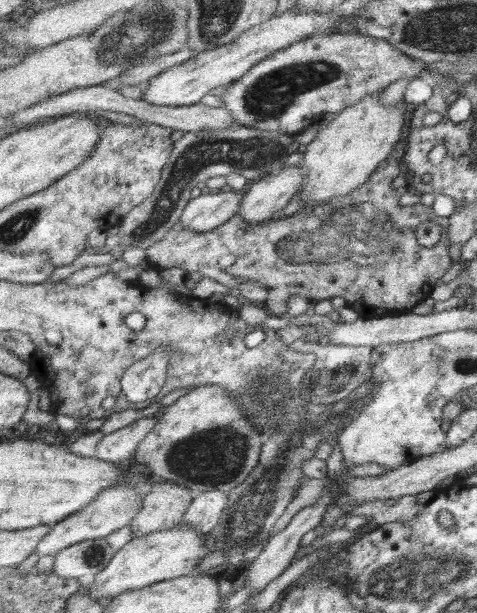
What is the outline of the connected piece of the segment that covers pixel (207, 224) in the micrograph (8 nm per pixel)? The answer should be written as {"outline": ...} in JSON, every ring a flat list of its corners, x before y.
{"outline":[[222,189,190,199,181,222,195,232,211,232,238,214,244,192]]}

